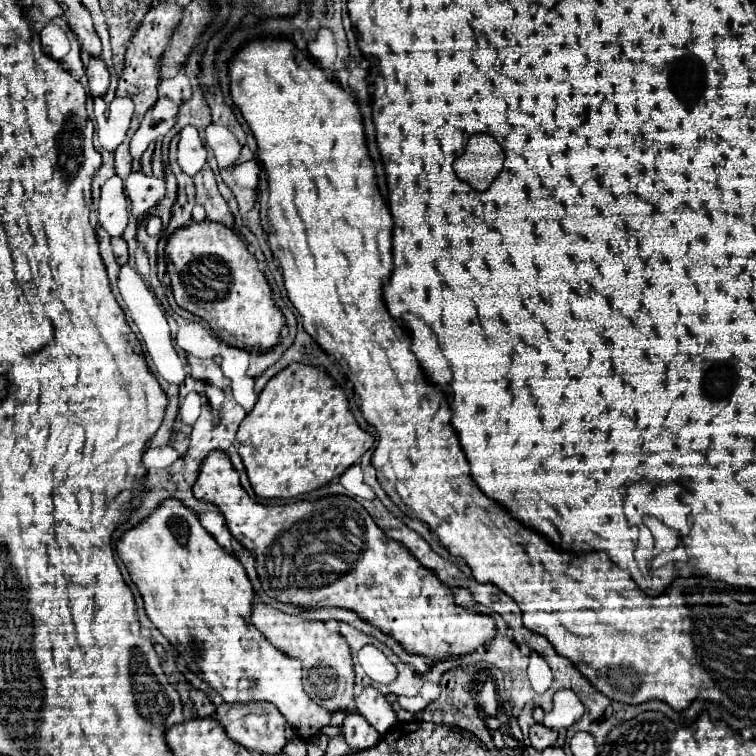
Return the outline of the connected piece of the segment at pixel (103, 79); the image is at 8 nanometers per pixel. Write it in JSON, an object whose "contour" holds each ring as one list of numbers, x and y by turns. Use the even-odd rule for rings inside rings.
{"contour":[[90,57,88,61,88,67,86,67,86,75,88,75,88,81,90,81,90,97,104,97,106,91,108,91,108,83,110,83,110,75,108,75,108,69,104,65,102,59,98,57]]}

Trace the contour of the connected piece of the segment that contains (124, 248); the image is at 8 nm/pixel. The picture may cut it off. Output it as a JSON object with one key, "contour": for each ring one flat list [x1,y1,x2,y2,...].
{"contour":[[112,237,112,249,114,249,114,257,116,263,122,267,128,261,128,245,122,237]]}

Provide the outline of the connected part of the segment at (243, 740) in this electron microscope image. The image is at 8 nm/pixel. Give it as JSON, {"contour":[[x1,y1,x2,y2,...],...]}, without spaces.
{"contour":[[222,703,216,709,216,719,222,723,226,729,228,737,240,743,246,749,256,749,262,755,274,755,280,753,286,737,284,737,284,725,286,719,280,715,272,703,260,703,262,711,254,713,250,711,248,715,242,715,234,721,226,717,228,709,232,709,230,703]]}

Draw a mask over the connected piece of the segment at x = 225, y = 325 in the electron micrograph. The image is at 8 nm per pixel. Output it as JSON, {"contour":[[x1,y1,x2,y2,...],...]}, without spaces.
{"contour":[[202,221,202,223,192,223,188,227,176,229,170,235,170,241,166,243,166,253,168,251,170,251,172,271,174,271,170,287,176,303,186,311,208,321,208,325,212,327,214,335,220,341,246,351,266,351,278,343,280,329,284,327,284,315,274,305,270,285,266,283,264,273,258,269,254,255,248,253,244,239,240,239,232,229,220,223]]}

